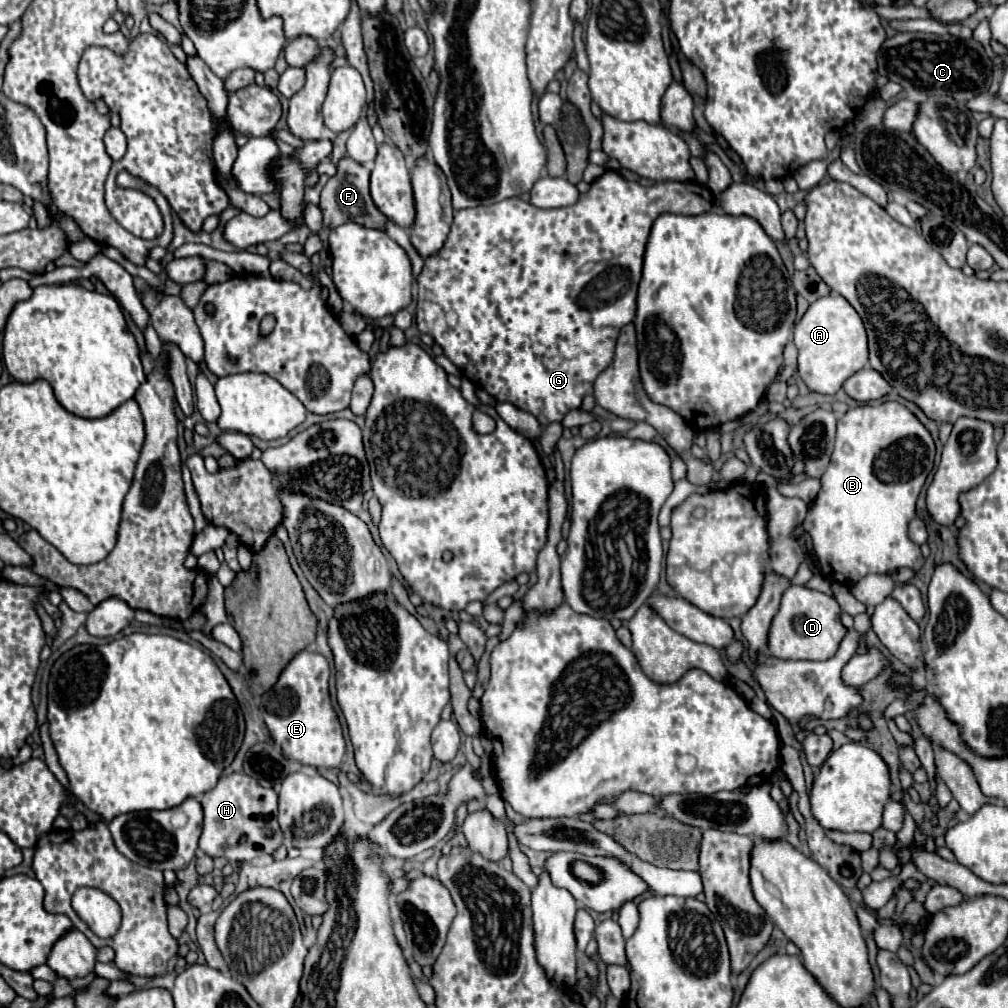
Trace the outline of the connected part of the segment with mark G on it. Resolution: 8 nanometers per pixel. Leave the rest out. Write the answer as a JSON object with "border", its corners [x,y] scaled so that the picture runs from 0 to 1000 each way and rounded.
{"border":[[[602,168],[596,176],[592,176],[586,182],[586,188],[578,191],[572,201],[563,205],[535,207],[515,195],[507,195],[485,205],[475,203],[469,207],[457,207],[451,211],[441,243],[432,253],[422,257],[420,269],[414,275],[414,324],[418,330],[424,330],[432,336],[432,340],[439,346],[439,350],[457,366],[457,370],[463,376],[467,376],[469,382],[481,386],[493,398],[503,398],[513,406],[527,410],[537,422],[557,418],[563,408],[574,406],[580,392],[588,390],[588,378],[608,358],[614,326],[620,320],[626,320],[630,314],[630,297],[632,297],[632,283],[636,279],[636,261],[648,219],[658,211],[697,213],[703,209],[707,209],[707,191],[689,180],[682,180],[682,182],[658,180],[640,186],[636,182],[618,178],[616,174],[612,174],[612,170],[606,168]]]}

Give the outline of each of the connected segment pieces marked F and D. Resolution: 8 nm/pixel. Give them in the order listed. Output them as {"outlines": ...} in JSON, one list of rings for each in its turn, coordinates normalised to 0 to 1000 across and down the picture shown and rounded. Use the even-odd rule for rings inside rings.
{"outlines":[[[[346,156],[336,158],[334,172],[330,176],[326,176],[322,188],[318,189],[316,205],[320,207],[320,223],[322,225],[334,225],[334,221],[350,219],[350,221],[358,221],[362,225],[370,225],[370,227],[380,229],[380,225],[374,225],[374,221],[384,219],[378,213],[378,209],[374,209],[374,205],[366,193],[366,170],[358,162],[354,162]]],[[[787,580],[775,592],[773,606],[763,622],[761,642],[763,648],[773,654],[814,656],[822,654],[822,650],[830,646],[830,638],[834,638],[836,632],[838,622],[834,620],[834,602],[830,600],[830,596],[818,588]]]]}

